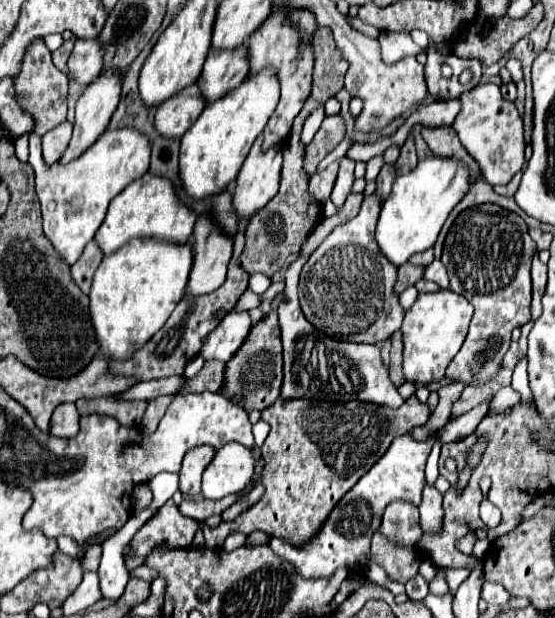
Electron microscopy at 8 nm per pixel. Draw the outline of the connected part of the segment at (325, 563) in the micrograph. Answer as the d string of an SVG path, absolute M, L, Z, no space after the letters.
M488 397L484 403L476 405L472 411L456 417L454 421L448 421L446 427L442 431L438 431L432 439L414 441L410 435L402 435L402 437L394 439L394 443L390 445L386 455L342 497L342 501L326 517L320 531L308 543L294 547L280 537L272 537L268 543L272 547L272 551L276 555L288 559L290 563L294 563L294 567L298 567L298 573L302 573L302 577L306 577L306 579L318 579L318 577L332 575L338 567L346 567L346 565L364 567L370 559L370 539L382 523L382 513L384 513L386 505L396 499L412 501L416 505L420 503L422 489L426 483L424 467L426 467L426 459L430 455L434 441L440 437L442 443L446 443L452 439L464 439L464 437L472 435L480 423L480 419L488 413L490 401L492 401L492 397Z

